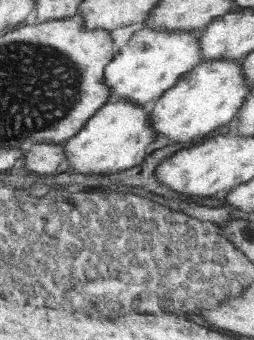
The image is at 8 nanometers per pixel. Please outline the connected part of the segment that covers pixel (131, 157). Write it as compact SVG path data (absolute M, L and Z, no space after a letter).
M111 99L76 136L67 141L64 150L69 163L68 171L109 175L141 165L149 155L149 145L157 141L157 135L150 124L150 107L137 105L128 99Z

